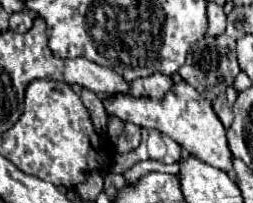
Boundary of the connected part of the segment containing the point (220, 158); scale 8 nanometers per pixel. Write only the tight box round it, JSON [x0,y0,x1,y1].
[104,81,232,171]

